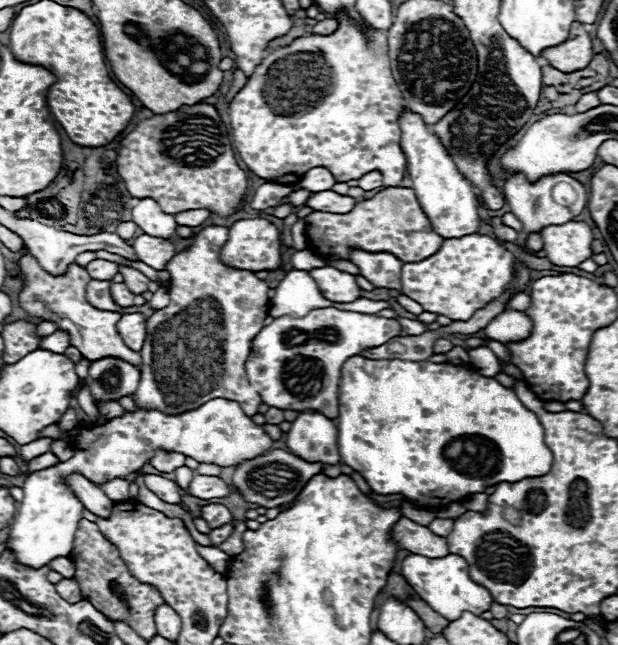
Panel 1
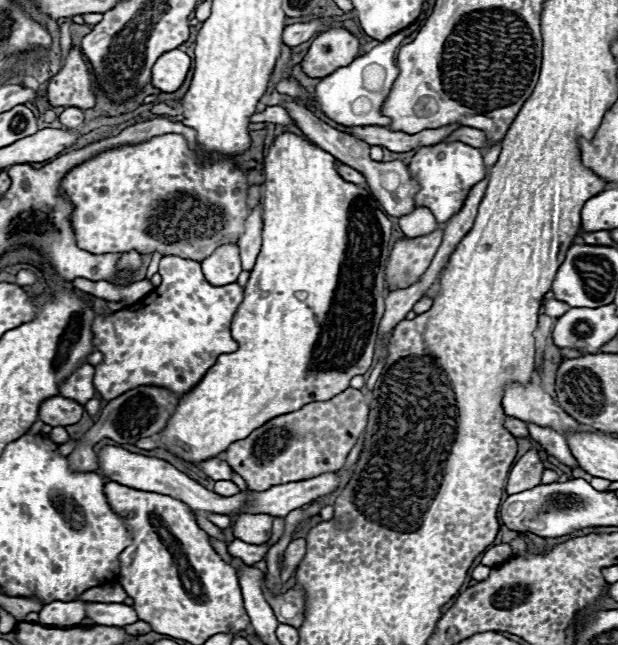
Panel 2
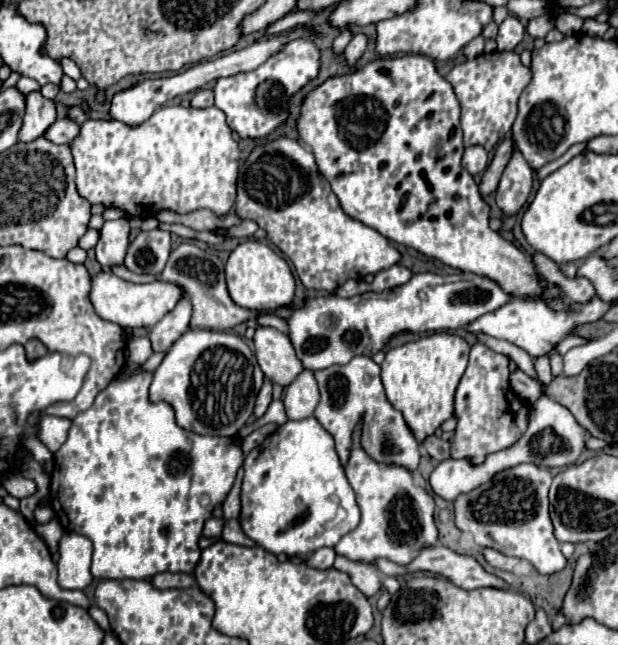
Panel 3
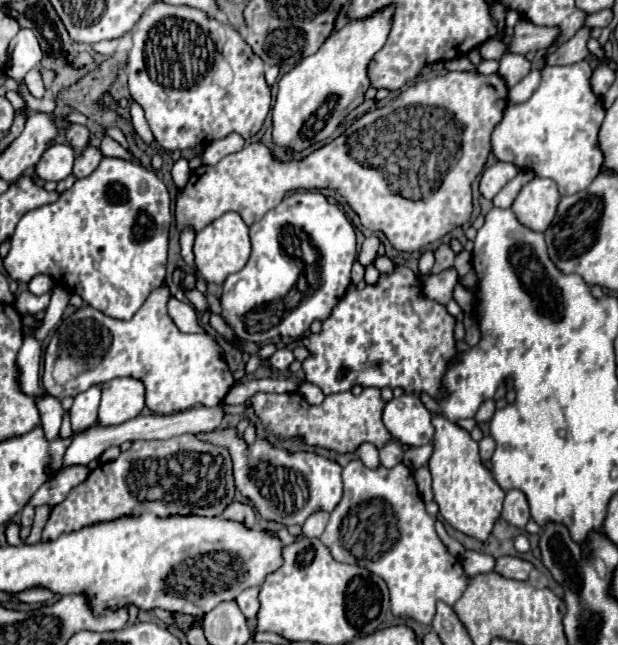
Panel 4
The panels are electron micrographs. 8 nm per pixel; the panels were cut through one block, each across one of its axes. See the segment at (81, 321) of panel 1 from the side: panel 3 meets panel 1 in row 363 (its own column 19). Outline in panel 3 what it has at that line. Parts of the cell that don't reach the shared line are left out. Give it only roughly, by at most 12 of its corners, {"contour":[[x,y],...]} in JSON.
{"contour":[[40,92],[24,94],[18,134],[32,142],[56,120],[56,106]]}

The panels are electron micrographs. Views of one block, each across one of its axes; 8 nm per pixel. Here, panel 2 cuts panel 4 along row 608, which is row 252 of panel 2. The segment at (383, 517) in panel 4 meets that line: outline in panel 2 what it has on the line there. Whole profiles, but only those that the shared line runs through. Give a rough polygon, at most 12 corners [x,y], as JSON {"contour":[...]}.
{"contour":[[442,230],[398,240],[386,262],[390,290],[414,284],[430,266]]}

